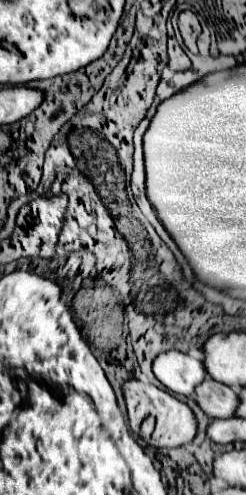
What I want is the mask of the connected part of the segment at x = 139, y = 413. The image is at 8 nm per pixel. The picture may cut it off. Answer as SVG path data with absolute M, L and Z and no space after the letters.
M128 379L122 383L122 395L124 395L126 411L128 411L130 429L136 435L140 435L140 425L146 417L156 419L152 435L148 435L144 439L148 445L152 445L152 447L180 447L180 445L188 445L194 439L194 435L196 435L194 413L190 411L190 407L186 403L176 399L168 391L162 391L162 389L146 383L146 381L140 381L140 379Z

